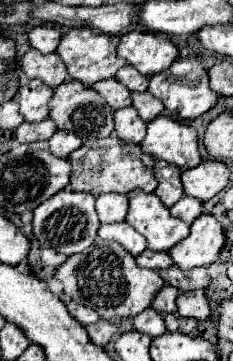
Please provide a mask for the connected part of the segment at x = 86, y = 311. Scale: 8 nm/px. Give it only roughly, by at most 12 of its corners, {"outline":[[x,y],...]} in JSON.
{"outline":[[68,302],[70,316],[82,326],[100,320],[92,308]]}

